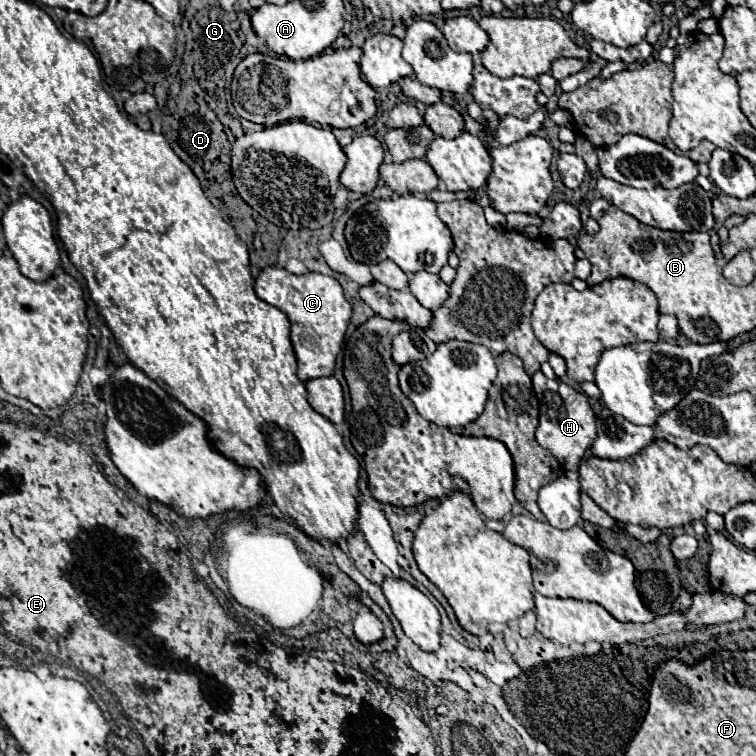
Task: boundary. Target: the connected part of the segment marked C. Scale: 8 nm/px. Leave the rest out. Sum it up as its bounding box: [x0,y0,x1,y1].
[254,266,352,382]

